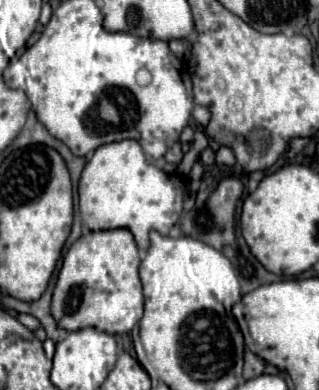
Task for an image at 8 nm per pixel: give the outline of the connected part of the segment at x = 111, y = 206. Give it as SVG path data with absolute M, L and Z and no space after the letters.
M136 140L110 142L96 148L82 170L78 186L80 218L88 230L128 228L134 234L138 248L146 250L150 230L166 236L180 220L184 188L186 184L178 174L166 174L156 164L148 162Z

